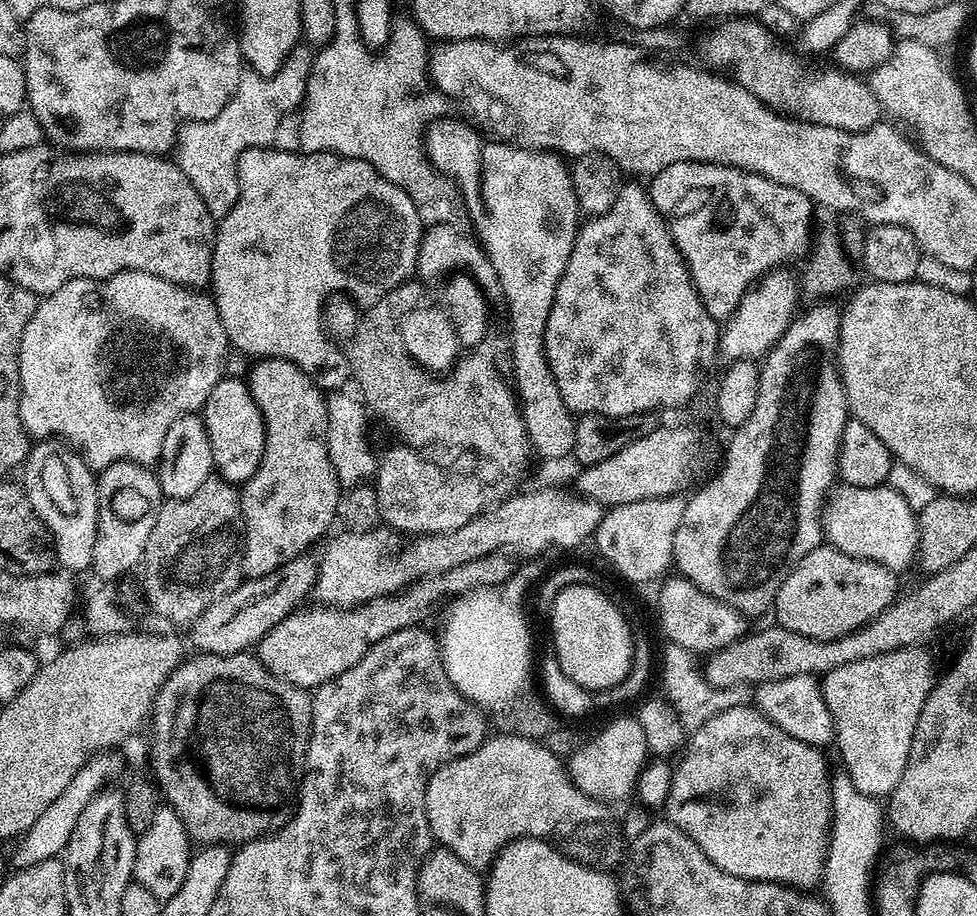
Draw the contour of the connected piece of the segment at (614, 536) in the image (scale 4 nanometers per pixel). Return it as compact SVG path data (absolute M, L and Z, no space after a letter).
M679 495L663 496L618 504L605 511L594 533L594 545L618 575L644 584L647 580L659 581L673 567L674 534L682 522L685 505L680 499Z

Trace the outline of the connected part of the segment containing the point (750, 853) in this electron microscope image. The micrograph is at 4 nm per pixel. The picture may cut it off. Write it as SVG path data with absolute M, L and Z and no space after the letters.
M741 706L731 708L725 712L719 712L714 718L710 718L702 727L695 729L679 757L680 765L675 765L672 773L672 785L668 791L668 801L663 805L666 819L669 824L678 826L678 830L685 832L691 840L724 872L731 876L737 876L743 880L767 880L770 884L787 884L789 888L797 890L812 890L821 883L824 875L824 857L828 854L828 837L832 826L832 781L830 779L830 767L824 761L825 753L815 748L812 744L798 742L796 738L790 738L778 726L766 719L754 706Z

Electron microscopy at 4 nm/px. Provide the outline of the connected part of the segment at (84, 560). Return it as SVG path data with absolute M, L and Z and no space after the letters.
M49 438L33 443L28 449L28 458L22 465L22 487L34 514L50 537L50 548L56 551L56 560L63 571L87 573L94 558L94 538L98 530L98 494L96 493L97 473L85 461L84 457L71 444L59 439Z

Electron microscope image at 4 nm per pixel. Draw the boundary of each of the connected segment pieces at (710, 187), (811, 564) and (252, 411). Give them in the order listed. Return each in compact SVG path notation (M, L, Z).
M683 160L666 166L651 177L647 189L652 205L658 209L668 225L673 244L682 254L704 309L717 322L727 321L733 310L740 305L740 300L761 276L783 269L791 260L799 261L809 251L814 240L812 199L790 186L775 184L765 176L754 176L750 172L726 168L722 164L701 164L698 160Z
M824 542L820 547L810 550L806 558L796 563L791 574L782 582L782 586L776 592L774 601L775 623L786 630L794 630L794 634L802 634L811 640L837 640L854 630L858 630L863 624L869 622L882 610L886 610L897 599L896 592L897 573L880 564L875 564L862 558L854 558L850 554L842 554L842 550L833 548L831 544Z
M222 378L210 390L202 415L206 434L210 438L210 454L213 469L221 480L233 486L242 486L258 470L264 453L264 419L243 379Z

